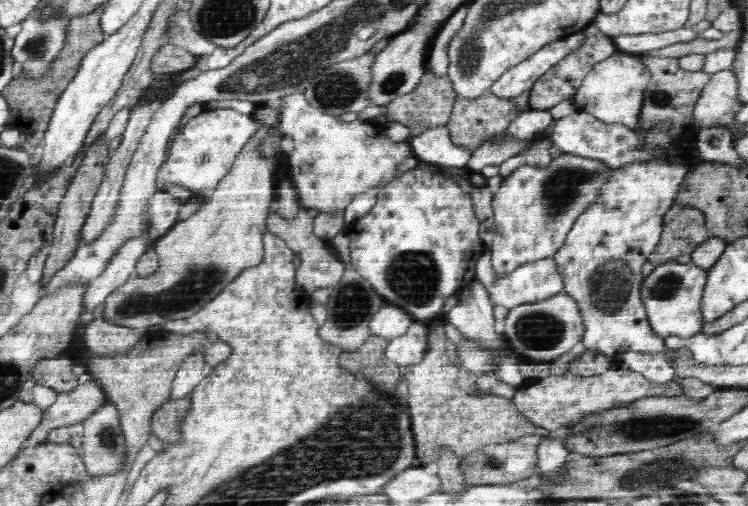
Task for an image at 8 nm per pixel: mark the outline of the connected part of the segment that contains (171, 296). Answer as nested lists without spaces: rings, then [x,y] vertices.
[[[257,104],[252,117],[263,124],[263,129],[254,135],[235,158],[230,172],[216,185],[212,196],[204,198],[200,209],[190,218],[179,221],[170,228],[170,231],[154,242],[154,249],[159,257],[159,268],[152,276],[140,277],[133,275],[126,284],[119,286],[106,298],[99,315],[108,322],[128,328],[144,328],[163,326],[166,322],[180,320],[195,315],[204,308],[208,301],[214,300],[238,274],[246,268],[253,268],[264,261],[263,237],[267,229],[267,219],[271,210],[274,210],[277,161],[274,158],[266,159],[260,154],[257,146],[268,136],[268,128],[279,128],[280,111],[268,104]]]

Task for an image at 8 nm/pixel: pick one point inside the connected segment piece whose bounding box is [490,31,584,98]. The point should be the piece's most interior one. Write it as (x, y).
(519, 78)

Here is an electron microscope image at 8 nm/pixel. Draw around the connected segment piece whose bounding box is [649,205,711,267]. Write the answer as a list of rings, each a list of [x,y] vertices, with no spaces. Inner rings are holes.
[[[672,206],[664,218],[664,228],[649,262],[655,266],[676,261],[676,258],[693,254],[711,236],[705,226],[705,215],[687,206]]]

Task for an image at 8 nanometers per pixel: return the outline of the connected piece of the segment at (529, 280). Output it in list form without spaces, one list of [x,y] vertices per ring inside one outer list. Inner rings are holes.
[[[486,251],[477,261],[474,277],[487,289],[494,305],[504,306],[508,309],[519,307],[524,303],[535,303],[550,298],[563,288],[562,277],[556,272],[556,263],[552,257],[524,264],[516,268],[516,271],[511,272],[510,275],[498,275],[493,271],[489,251]]]

